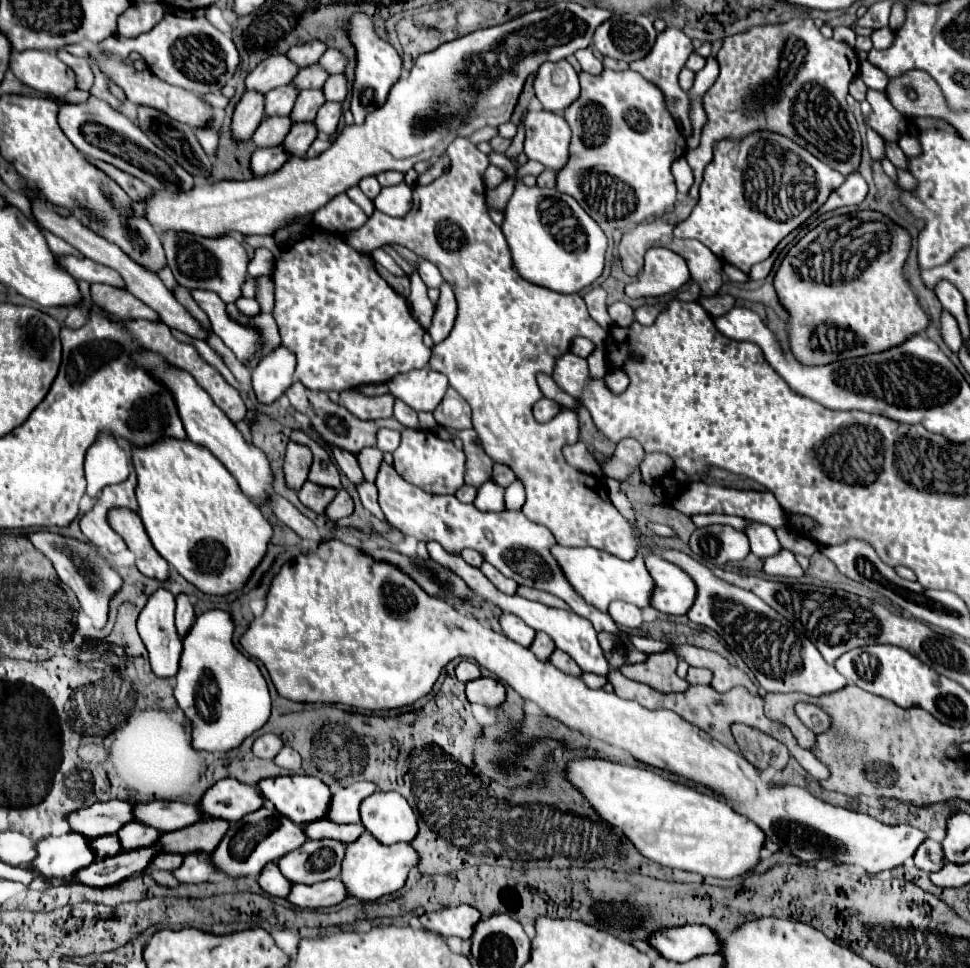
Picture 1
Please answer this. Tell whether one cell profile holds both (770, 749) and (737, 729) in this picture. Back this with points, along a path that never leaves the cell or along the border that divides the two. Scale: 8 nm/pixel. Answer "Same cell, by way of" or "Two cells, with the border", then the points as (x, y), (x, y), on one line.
Same cell, by way of (765, 744)

